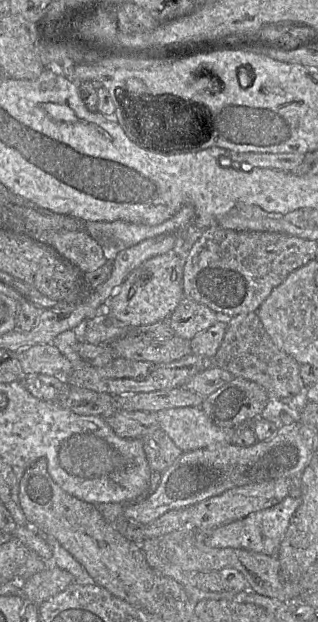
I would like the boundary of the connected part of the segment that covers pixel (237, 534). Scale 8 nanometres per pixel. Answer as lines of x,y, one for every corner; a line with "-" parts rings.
288,495
283,501
272,507
251,513
241,520
215,528
204,538
204,543
211,548
244,549
268,556
277,555
290,521
301,504
302,496
295,499

